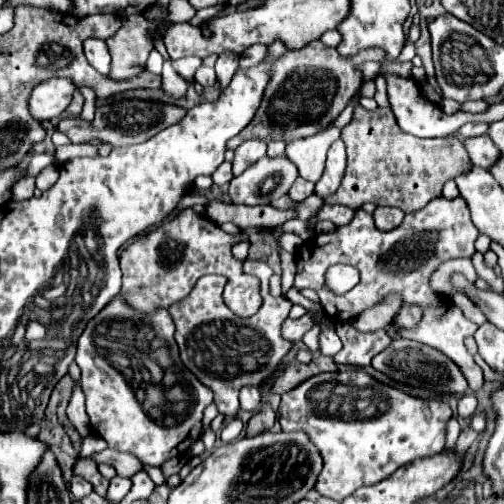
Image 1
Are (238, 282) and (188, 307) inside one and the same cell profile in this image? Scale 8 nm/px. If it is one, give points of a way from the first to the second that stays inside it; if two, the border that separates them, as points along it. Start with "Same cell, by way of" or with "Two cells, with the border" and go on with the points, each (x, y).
Two cells, with the border (209, 275), (221, 275), (227, 279), (227, 284), (224, 287), (222, 297), (224, 299), (226, 306), (228, 306), (230, 309)

